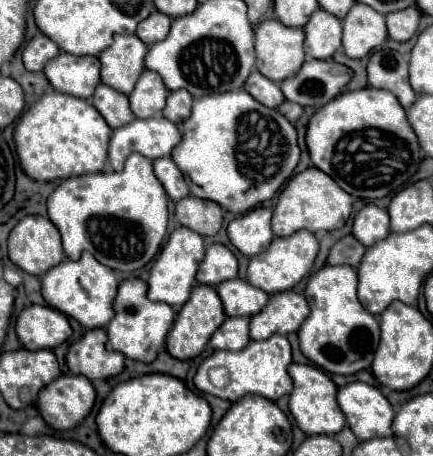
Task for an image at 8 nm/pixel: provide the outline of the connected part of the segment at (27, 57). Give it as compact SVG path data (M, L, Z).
M38 32L24 48L22 52L22 60L26 70L32 72L40 72L48 60L52 60L54 56L58 56L60 48L56 42L52 42L48 36L44 36L42 32Z

